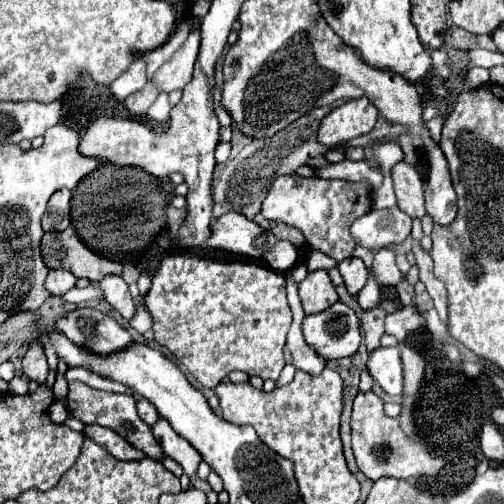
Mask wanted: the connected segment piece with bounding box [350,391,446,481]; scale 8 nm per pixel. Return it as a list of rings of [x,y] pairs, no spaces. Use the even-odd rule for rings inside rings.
[[[374,391],[356,393],[350,429],[352,429],[352,449],[356,455],[356,463],[370,481],[378,481],[380,477],[394,477],[404,481],[418,477],[432,477],[446,463],[442,457],[434,457],[422,443],[412,441],[402,431],[400,421],[384,413],[384,401]]]

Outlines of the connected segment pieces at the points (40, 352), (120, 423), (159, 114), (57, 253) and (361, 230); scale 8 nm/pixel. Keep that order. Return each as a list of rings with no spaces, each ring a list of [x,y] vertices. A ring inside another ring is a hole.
[[[34,343],[28,349],[28,353],[24,355],[22,365],[24,365],[24,375],[28,379],[34,379],[36,383],[44,383],[46,381],[46,375],[48,375],[50,369],[48,369],[48,363],[46,363],[46,353],[44,353],[44,349],[38,343]]]
[[[70,381],[68,383],[68,397],[66,397],[66,407],[70,411],[72,417],[80,419],[82,423],[98,423],[98,425],[106,425],[112,427],[116,433],[124,435],[126,441],[130,441],[134,447],[144,449],[148,457],[162,461],[166,457],[164,449],[160,447],[160,443],[156,443],[154,435],[152,435],[152,427],[146,425],[136,411],[136,399],[132,395],[120,395],[120,393],[108,393],[108,391],[98,391],[92,389],[80,381]]]
[[[162,93],[152,103],[152,107],[148,109],[148,117],[156,119],[156,121],[168,121],[168,117],[170,117],[170,103],[168,103],[168,95],[166,93]]]
[[[72,227],[62,233],[44,233],[40,249],[48,269],[66,269],[74,277],[86,277],[88,281],[102,281],[112,273],[122,275],[122,263],[92,253],[82,245]]]
[[[398,207],[392,209],[372,209],[368,215],[352,223],[352,235],[362,247],[384,249],[394,243],[402,243],[412,229],[412,219],[404,215]]]

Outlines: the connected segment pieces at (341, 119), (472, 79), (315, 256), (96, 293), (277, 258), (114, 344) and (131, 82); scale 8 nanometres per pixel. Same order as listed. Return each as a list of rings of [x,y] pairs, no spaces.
[[[366,97],[346,101],[322,119],[318,139],[326,147],[338,147],[354,137],[370,133],[376,119],[378,109],[372,107],[372,103]]]
[[[474,67],[468,71],[467,77],[463,80],[462,91],[470,91],[481,84],[489,82],[490,71],[481,67]]]
[[[312,251],[308,257],[308,261],[306,261],[306,267],[308,267],[308,271],[316,271],[319,269],[328,271],[328,269],[336,267],[336,261],[332,261],[331,257],[328,257],[328,255],[321,251]]]
[[[94,283],[86,288],[74,287],[63,296],[65,302],[75,304],[90,301],[90,299],[102,299],[102,291]]]
[[[278,241],[270,251],[264,253],[266,263],[276,271],[288,271],[298,261],[298,249],[290,241]]]
[[[76,309],[58,319],[58,331],[64,333],[74,345],[94,355],[112,355],[124,351],[134,341],[110,315],[96,309]]]
[[[132,63],[132,67],[110,85],[110,91],[118,101],[124,101],[128,95],[140,91],[146,85],[146,81],[148,77],[144,75],[144,67],[140,67],[140,63]]]

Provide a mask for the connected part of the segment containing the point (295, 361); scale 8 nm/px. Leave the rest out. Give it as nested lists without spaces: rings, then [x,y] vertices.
[[[288,277],[288,301],[292,303],[292,313],[294,313],[294,321],[292,321],[292,327],[288,331],[288,341],[284,345],[284,359],[286,363],[294,365],[296,369],[304,369],[306,373],[312,373],[312,375],[320,375],[320,371],[326,367],[326,361],[316,357],[316,353],[312,351],[312,347],[308,347],[308,343],[304,341],[304,335],[302,335],[302,319],[304,319],[304,311],[302,311],[302,305],[300,305],[300,299],[298,299],[298,293],[296,293],[296,283]]]

